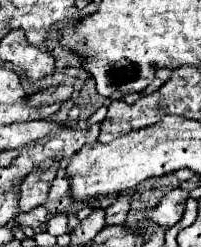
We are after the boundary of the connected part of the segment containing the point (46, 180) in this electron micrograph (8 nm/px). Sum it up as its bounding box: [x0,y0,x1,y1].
[19,164,59,212]

